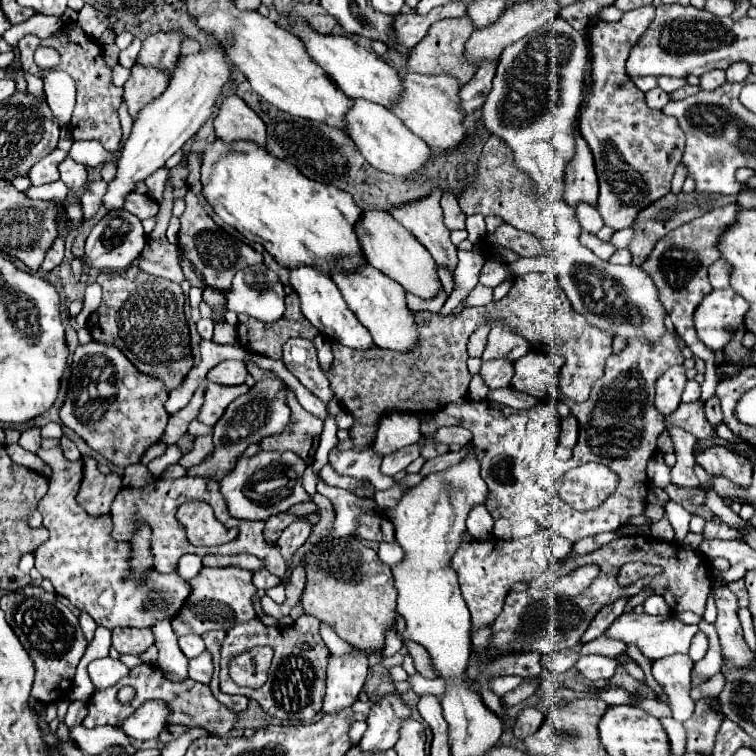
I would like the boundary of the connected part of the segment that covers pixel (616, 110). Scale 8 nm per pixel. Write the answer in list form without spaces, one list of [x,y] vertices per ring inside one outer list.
[[[641,6],[625,12],[619,22],[599,22],[589,36],[593,82],[581,106],[579,132],[595,156],[599,176],[597,210],[605,224],[615,230],[629,228],[643,206],[649,206],[671,190],[671,178],[685,148],[685,134],[677,120],[665,116],[661,110],[647,108],[645,94],[635,88],[625,70],[631,48],[639,42],[653,18],[655,6]]]

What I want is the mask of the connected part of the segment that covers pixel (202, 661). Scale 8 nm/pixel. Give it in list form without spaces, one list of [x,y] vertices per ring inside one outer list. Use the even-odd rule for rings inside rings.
[[[207,650],[189,660],[189,678],[191,680],[207,684],[211,680],[211,674],[213,674],[213,662],[211,662],[211,654]]]

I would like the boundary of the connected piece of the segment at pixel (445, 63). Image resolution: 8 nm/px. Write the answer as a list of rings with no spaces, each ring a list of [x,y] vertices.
[[[467,16],[461,18],[447,18],[441,22],[435,22],[429,30],[429,34],[415,46],[415,50],[409,54],[409,70],[419,74],[459,74],[459,76],[471,76],[477,70],[463,60],[463,48],[469,40],[475,26],[467,20]]]

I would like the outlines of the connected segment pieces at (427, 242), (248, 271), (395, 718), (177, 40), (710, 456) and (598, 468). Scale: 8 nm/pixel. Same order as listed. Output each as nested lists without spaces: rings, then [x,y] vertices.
[[[435,190],[431,196],[405,204],[401,208],[393,208],[391,216],[403,224],[433,256],[439,266],[449,268],[455,278],[457,266],[457,248],[449,240],[449,228],[443,224],[443,210],[439,206],[439,192]]]
[[[255,264],[239,270],[231,288],[225,292],[227,310],[249,314],[261,322],[275,322],[283,316],[285,292],[273,270],[265,264]]]
[[[387,694],[375,702],[371,708],[371,716],[367,716],[367,730],[359,742],[359,746],[369,750],[387,750],[393,748],[399,740],[399,724],[411,716],[411,708],[405,704],[401,696]]]
[[[157,32],[149,36],[147,40],[143,40],[137,64],[167,68],[171,72],[181,56],[181,42],[185,38],[187,36],[183,32]]]
[[[713,446],[697,452],[695,458],[709,476],[727,476],[727,480],[743,488],[751,484],[751,462],[743,456],[735,456],[727,448]]]
[[[589,462],[563,476],[561,498],[577,510],[591,510],[617,488],[617,482],[617,476],[607,466]]]

